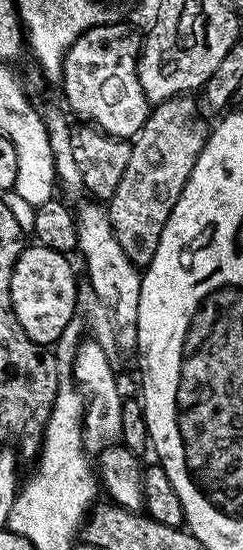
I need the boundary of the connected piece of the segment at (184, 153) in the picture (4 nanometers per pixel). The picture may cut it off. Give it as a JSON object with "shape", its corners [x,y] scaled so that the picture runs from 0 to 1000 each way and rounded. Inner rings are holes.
{"shape":[[[778,173],[708,176],[626,193],[613,215],[597,218],[580,240],[539,256],[539,291],[523,296],[523,311],[506,311],[506,325],[490,325],[490,340],[473,340],[473,355],[440,369],[449,404],[465,415],[473,435],[490,435],[490,449],[523,449],[523,458],[547,460],[572,471],[572,485],[597,485],[597,471],[621,465],[621,453],[646,453],[654,435],[671,427],[671,413],[790,318],[790,304],[827,285],[852,251],[852,231],[811,215],[815,185]],[[556,438],[588,445],[572,456],[547,453]]]}

